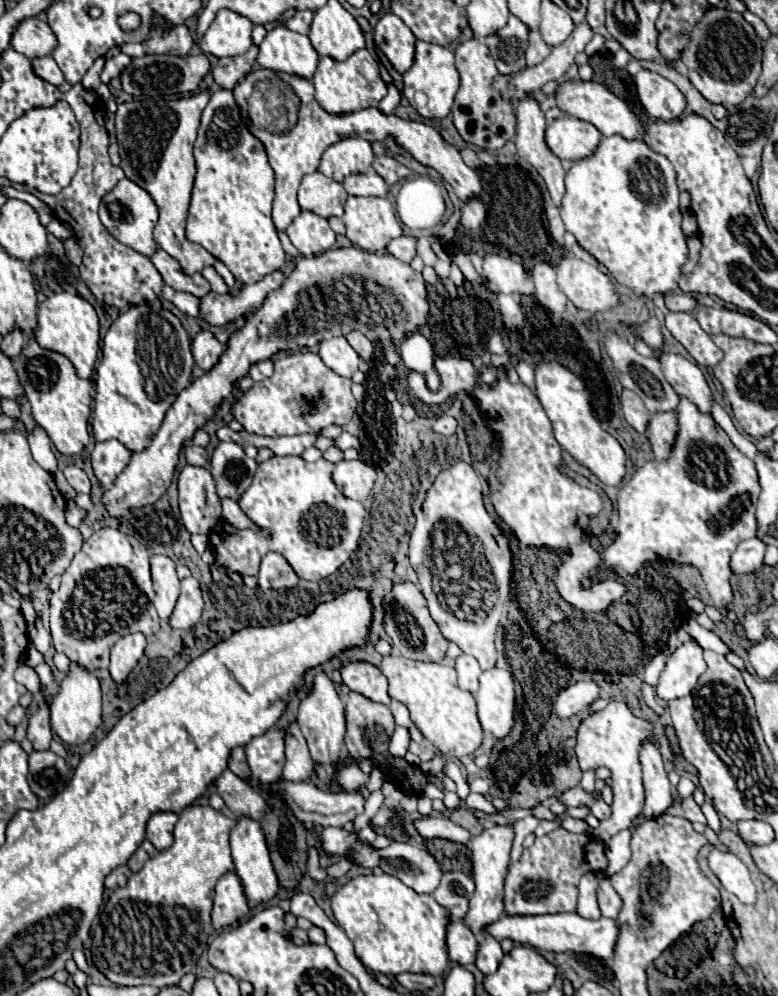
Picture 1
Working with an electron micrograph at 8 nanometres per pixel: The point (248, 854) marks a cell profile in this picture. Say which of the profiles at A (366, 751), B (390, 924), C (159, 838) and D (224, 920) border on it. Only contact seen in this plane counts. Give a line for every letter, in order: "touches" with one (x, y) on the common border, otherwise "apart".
A: apart
B: apart
C: apart
D: touches (244, 888)

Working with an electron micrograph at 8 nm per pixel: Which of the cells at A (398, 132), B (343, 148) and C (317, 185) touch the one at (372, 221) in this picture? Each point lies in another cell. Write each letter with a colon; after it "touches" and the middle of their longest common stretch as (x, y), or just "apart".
A: apart
B: apart
C: touches (343, 205)

